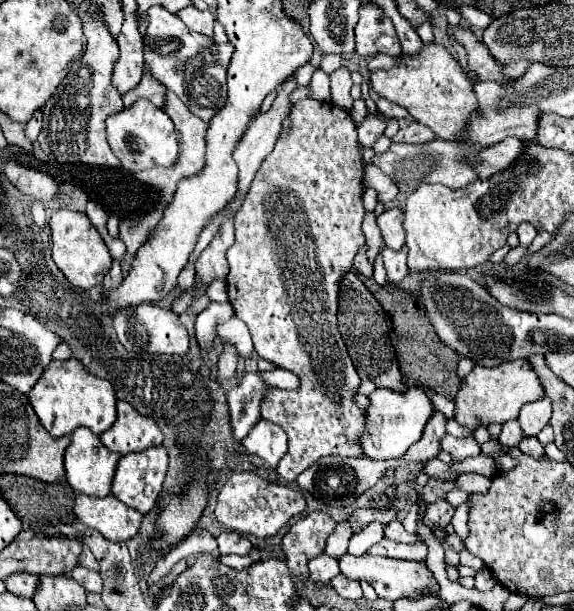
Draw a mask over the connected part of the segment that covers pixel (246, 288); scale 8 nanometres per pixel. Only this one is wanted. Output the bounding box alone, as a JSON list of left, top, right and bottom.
[227,98,365,484]

